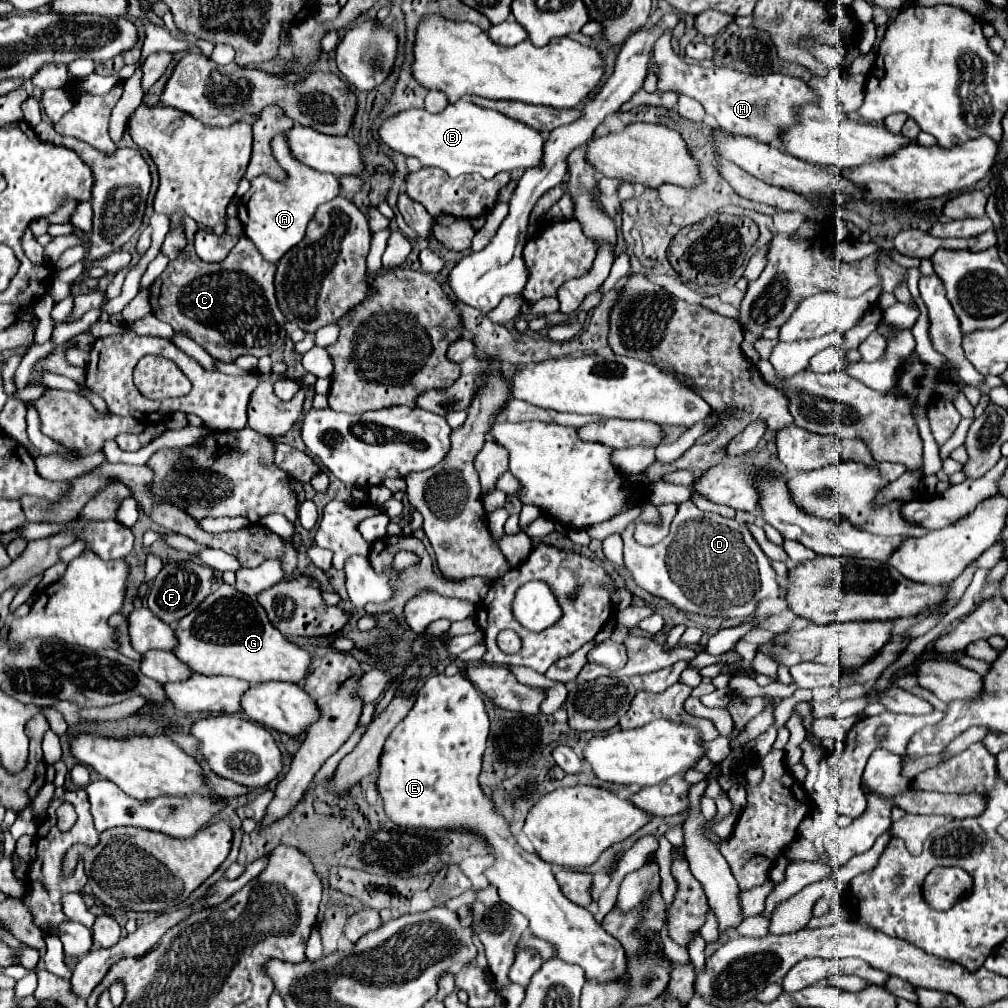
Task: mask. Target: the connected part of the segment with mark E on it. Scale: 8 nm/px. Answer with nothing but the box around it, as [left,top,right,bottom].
[377,673,631,983]

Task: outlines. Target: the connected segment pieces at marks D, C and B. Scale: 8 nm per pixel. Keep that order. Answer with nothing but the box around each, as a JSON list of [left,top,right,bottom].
[[621,501,781,619],[151,221,285,363],[379,99,545,179]]

